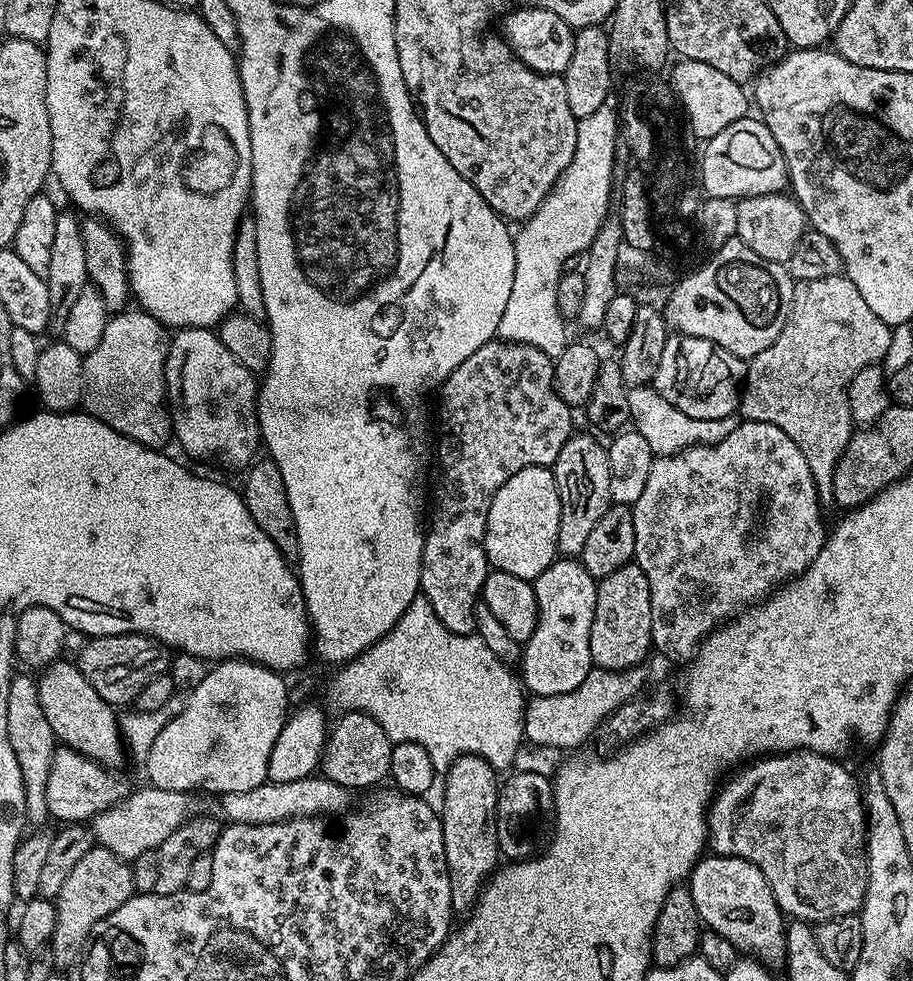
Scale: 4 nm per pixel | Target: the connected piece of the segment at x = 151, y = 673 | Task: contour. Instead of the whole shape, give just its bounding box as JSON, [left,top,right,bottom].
[79,632,169,706]

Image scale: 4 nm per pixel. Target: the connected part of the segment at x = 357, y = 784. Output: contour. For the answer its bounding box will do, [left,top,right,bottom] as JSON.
[319,712,394,790]

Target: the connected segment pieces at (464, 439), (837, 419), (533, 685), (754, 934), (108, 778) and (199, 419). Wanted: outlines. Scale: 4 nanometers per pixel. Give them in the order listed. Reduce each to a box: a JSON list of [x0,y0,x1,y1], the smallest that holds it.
[[420,338,574,636],[738,274,892,502],[518,558,597,696],[690,855,786,965],[46,747,130,826],[166,328,261,469]]

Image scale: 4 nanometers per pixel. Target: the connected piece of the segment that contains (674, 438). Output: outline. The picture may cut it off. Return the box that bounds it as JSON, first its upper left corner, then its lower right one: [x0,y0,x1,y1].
[628,386,738,456]

